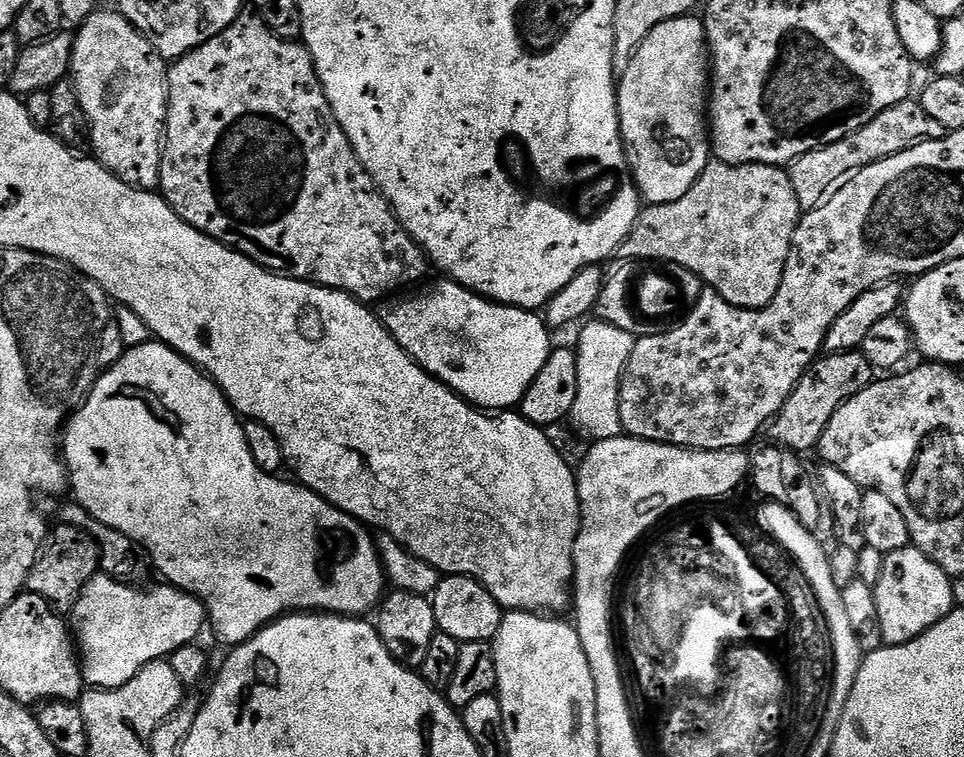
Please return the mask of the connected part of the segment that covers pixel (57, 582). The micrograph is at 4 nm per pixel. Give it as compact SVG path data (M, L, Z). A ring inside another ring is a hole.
M68 525L56 526L41 551L40 557L34 562L34 570L30 570L27 591L46 598L46 602L57 610L72 610L78 603L85 586L100 572L100 547L87 532Z

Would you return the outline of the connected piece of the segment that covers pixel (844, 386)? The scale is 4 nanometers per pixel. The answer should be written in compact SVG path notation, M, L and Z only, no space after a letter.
M863 351L834 352L817 359L796 383L796 388L785 402L783 410L771 425L770 432L776 435L775 443L797 454L805 454L811 448L813 451L819 445L822 430L826 430L826 422L830 422L834 410L854 398L854 394L866 390L873 379L873 366Z

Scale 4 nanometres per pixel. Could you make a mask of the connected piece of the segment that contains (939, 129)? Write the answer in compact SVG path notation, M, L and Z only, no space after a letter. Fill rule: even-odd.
M909 98L898 102L898 106L890 106L890 110L882 110L882 114L878 114L874 122L866 122L862 130L838 142L802 154L792 161L787 174L794 186L794 194L798 194L801 209L812 212L831 196L838 194L838 190L842 190L842 186L846 186L846 182L850 182L850 178L858 174L858 170L874 162L882 162L882 158L890 158L924 140L941 140L945 134L942 122L934 122L934 118L930 118L930 114L926 114L926 110L920 105L919 99Z

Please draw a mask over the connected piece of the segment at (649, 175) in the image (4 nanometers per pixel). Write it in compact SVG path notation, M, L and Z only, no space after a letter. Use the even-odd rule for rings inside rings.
M689 14L678 18L670 18L670 22L662 22L662 26L654 26L654 30L650 30L650 34L646 34L646 42L642 42L642 46L638 46L630 66L626 66L626 70L619 77L616 90L616 109L620 115L620 136L624 139L626 164L630 172L632 168L633 177L631 179L634 181L636 191L648 204L669 204L678 198L682 198L682 194L686 194L686 190L690 190L690 186L694 186L696 179L704 173L704 168L710 159L710 124L706 119L709 108L710 53L708 51L708 35L704 29L703 19Z

